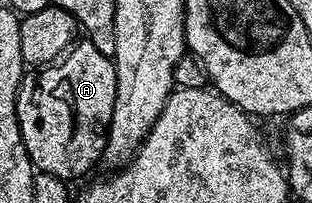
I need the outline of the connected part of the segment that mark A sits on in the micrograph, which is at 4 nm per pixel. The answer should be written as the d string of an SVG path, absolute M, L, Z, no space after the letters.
M88 41L75 42L61 59L51 62L46 66L50 67L44 68L43 71L34 71L31 75L29 72L29 74L23 78L22 84L18 87L18 124L20 125L20 133L22 134L22 140L26 146L26 152L30 158L30 162L34 164L38 171L52 173L61 179L73 181L73 179L80 178L81 175L88 174L94 166L99 166L102 158L102 150L106 147L106 131L110 127L112 109L116 101L116 69L114 68L113 58L104 53L100 53L100 49L96 49L96 45L92 45Z

